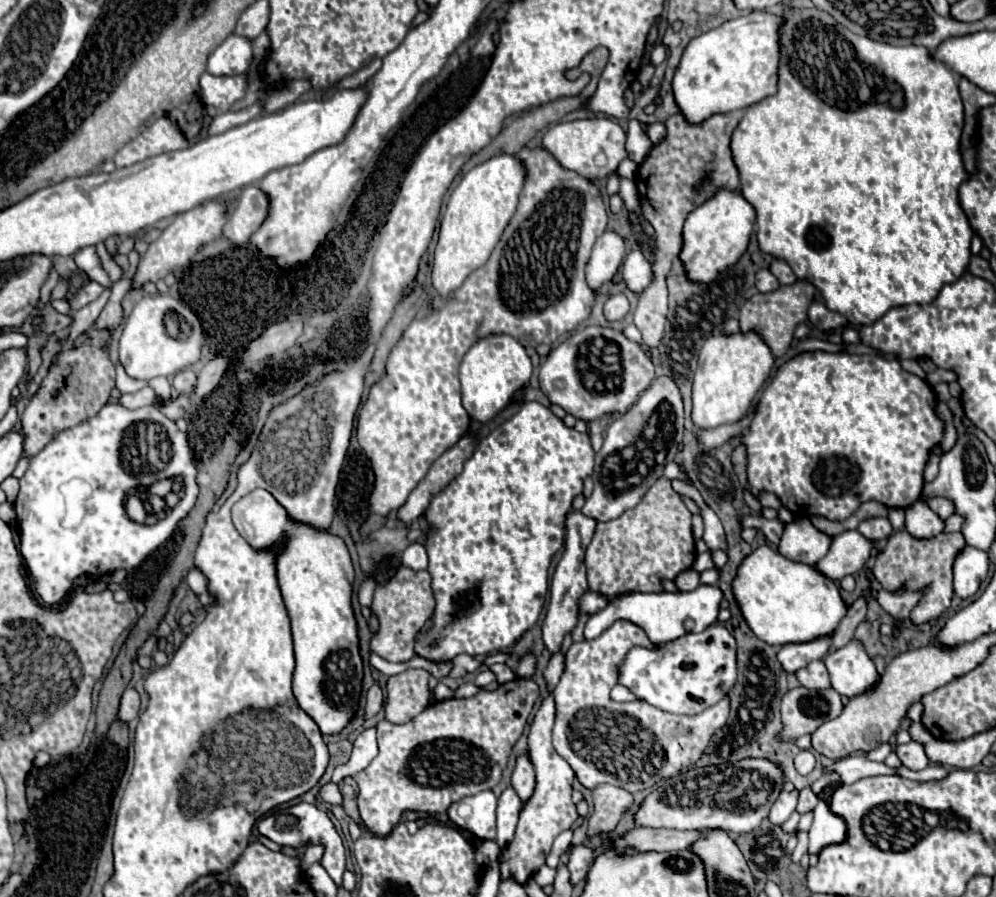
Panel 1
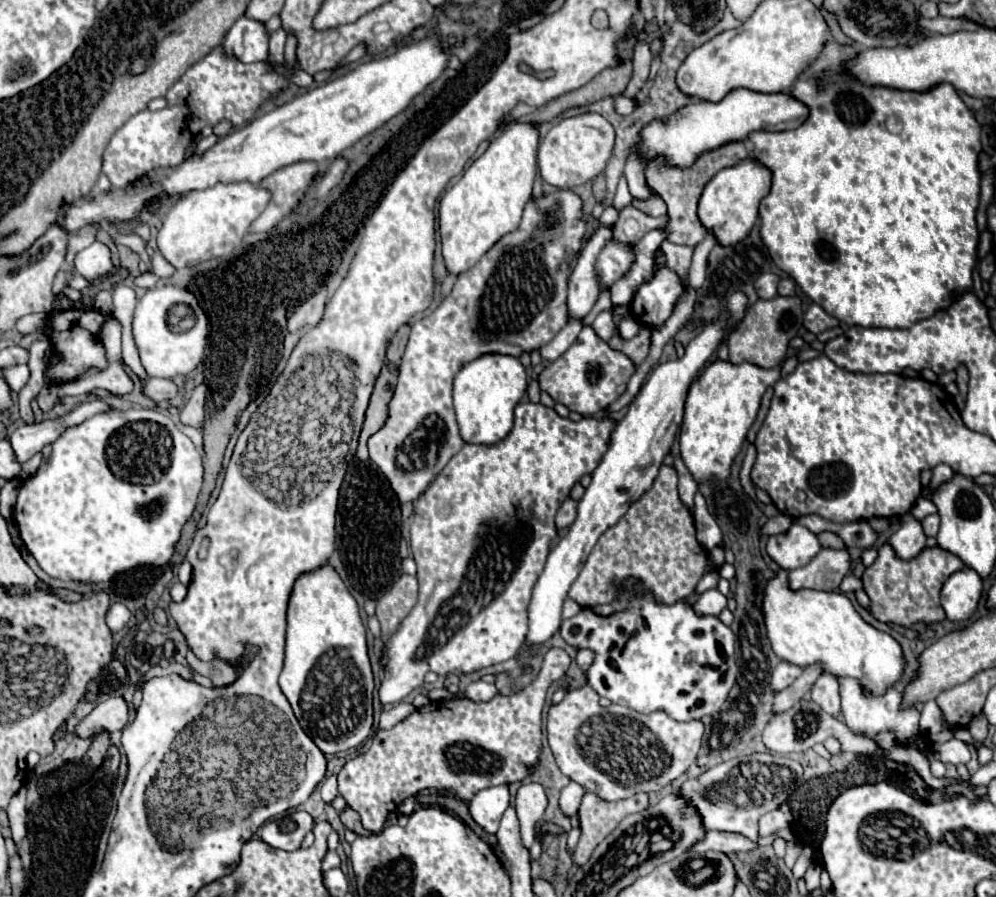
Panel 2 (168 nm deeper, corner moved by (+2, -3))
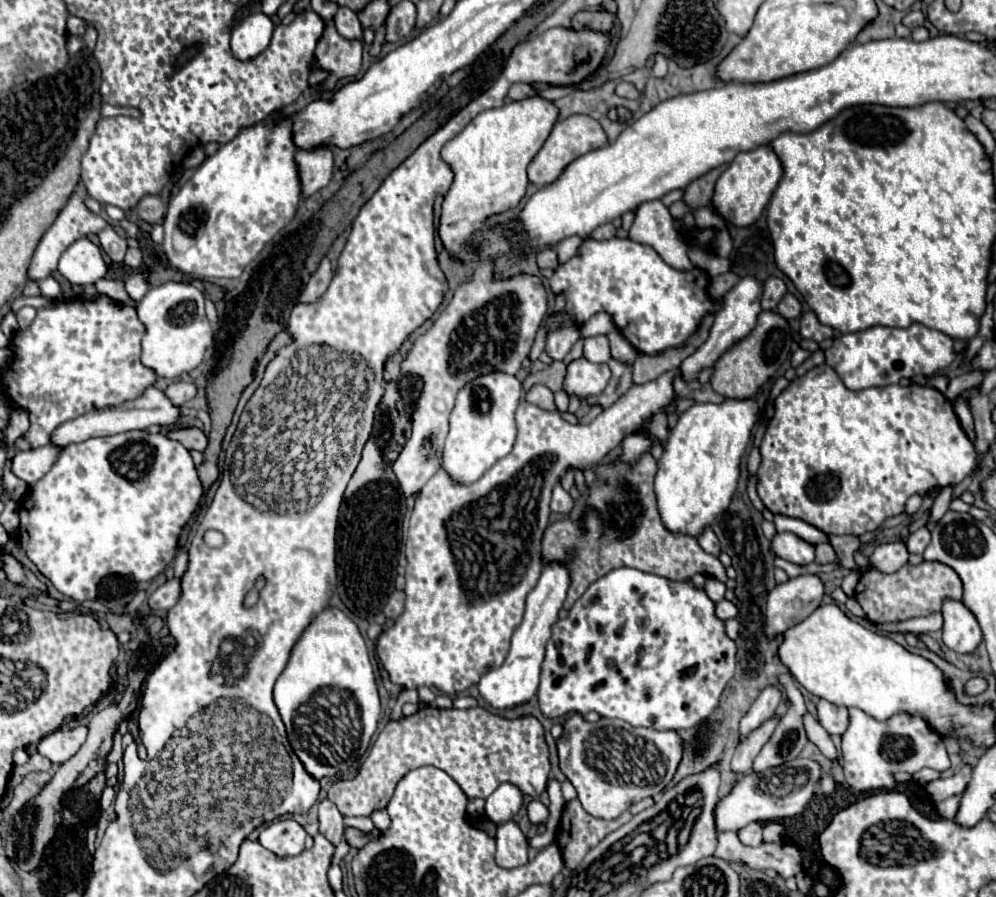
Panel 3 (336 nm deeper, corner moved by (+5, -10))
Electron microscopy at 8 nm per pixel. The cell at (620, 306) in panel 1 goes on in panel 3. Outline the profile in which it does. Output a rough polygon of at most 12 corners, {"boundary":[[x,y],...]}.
{"boundary":[[607,336],[587,338],[583,358],[595,364],[609,362]]}

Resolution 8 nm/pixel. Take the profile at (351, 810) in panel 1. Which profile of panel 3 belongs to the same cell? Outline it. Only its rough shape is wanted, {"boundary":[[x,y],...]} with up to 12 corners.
{"boundary":[[355,828],[345,830],[345,840],[353,848],[363,848],[373,840],[365,834]]}

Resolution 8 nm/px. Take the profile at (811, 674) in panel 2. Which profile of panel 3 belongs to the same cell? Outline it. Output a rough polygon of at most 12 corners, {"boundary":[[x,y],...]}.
{"boundary":[[769,718],[745,742],[737,744],[731,770],[749,774],[751,764],[777,726]]}

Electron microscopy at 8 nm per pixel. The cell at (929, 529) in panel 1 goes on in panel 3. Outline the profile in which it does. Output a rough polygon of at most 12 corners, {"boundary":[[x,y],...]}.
{"boundary":[[903,542],[879,544],[861,568],[893,574],[907,564],[909,552]]}

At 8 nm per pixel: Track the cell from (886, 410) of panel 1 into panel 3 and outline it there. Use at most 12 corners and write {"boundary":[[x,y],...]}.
{"boundary":[[827,364],[777,396],[767,510],[855,536],[959,484],[939,390],[853,392]]}

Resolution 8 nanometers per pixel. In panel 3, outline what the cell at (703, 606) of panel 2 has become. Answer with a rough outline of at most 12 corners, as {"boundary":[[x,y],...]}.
{"boundary":[[729,600],[717,602],[715,614],[721,620],[737,616],[737,606]]}

